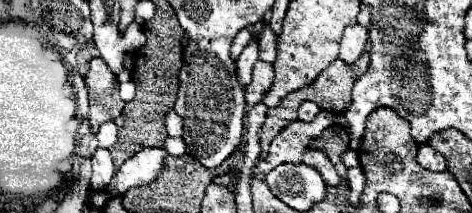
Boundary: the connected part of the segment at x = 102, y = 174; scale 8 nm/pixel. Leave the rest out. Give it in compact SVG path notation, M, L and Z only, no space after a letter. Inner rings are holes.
M97 148L91 162L93 162L91 190L97 192L97 190L103 190L111 182L113 174L115 174L115 166L111 160L111 152L107 148Z

